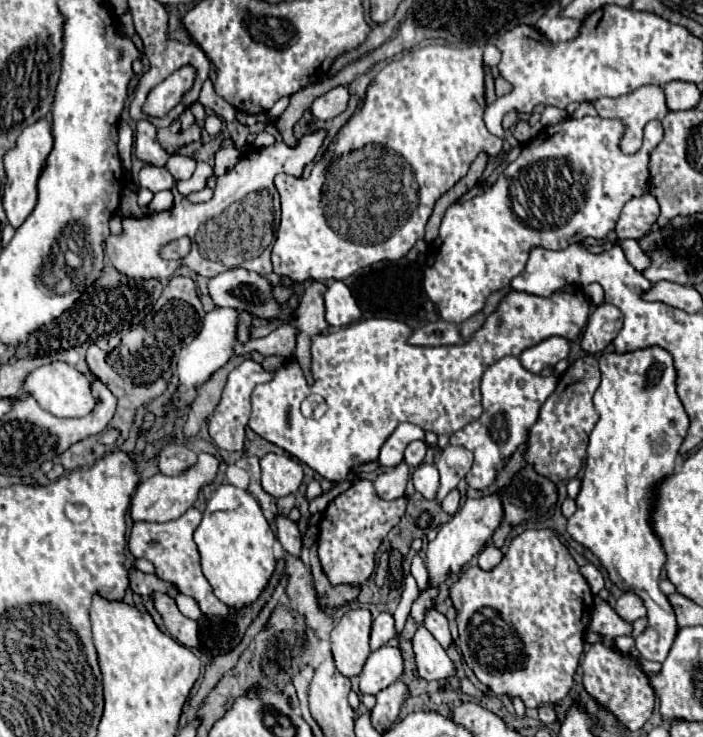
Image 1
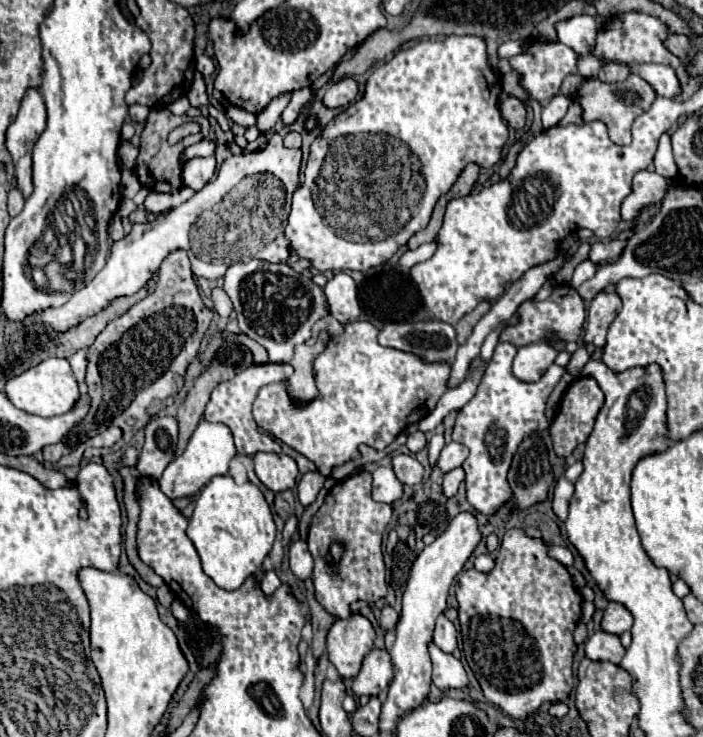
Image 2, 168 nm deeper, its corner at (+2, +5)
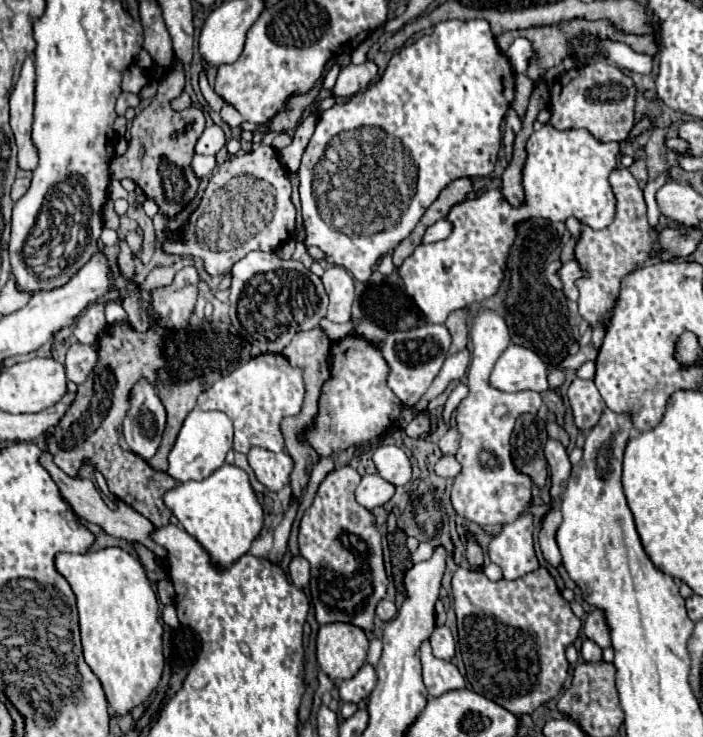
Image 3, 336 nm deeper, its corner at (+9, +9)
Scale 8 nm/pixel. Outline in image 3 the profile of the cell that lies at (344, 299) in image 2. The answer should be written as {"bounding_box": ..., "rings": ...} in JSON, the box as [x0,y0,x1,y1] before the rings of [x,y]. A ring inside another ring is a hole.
{"bounding_box":[322,266,356,324],"rings":[[[328,266],[322,276],[326,294],[330,296],[328,306],[328,320],[344,324],[350,320],[350,308],[356,298],[354,294],[354,280],[342,266]]]}

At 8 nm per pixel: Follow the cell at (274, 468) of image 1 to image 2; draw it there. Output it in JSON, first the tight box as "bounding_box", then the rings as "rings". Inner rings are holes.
{"bounding_box":[255,452,297,492],"rings":[[[257,452],[255,458],[255,474],[257,478],[273,492],[291,490],[297,482],[297,464],[287,454],[273,452]]]}

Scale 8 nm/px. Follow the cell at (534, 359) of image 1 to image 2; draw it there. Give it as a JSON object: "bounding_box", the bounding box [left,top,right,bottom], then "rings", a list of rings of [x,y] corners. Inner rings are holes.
{"bounding_box":[513,342,559,382],"rings":[[[547,342],[521,346],[517,350],[517,356],[515,356],[515,362],[513,362],[515,378],[519,378],[523,382],[535,382],[553,364],[557,354],[559,352]]]}

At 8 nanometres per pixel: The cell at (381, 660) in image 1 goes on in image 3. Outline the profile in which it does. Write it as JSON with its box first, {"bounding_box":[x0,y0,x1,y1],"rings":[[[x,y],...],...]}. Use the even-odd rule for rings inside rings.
{"bounding_box":[338,664,376,704],"rings":[[[364,664],[354,678],[344,680],[340,684],[340,688],[338,688],[340,700],[358,704],[358,702],[362,702],[364,698],[370,696],[374,686],[376,686],[376,672],[374,672],[374,668],[370,664]]]}

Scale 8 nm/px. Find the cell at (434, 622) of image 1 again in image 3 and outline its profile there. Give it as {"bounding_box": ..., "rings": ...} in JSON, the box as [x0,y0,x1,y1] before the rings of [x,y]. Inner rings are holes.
{"bounding_box":[430,626,454,660],"rings":[[[436,626],[436,630],[430,636],[430,644],[436,658],[450,660],[454,656],[454,638],[446,626]]]}

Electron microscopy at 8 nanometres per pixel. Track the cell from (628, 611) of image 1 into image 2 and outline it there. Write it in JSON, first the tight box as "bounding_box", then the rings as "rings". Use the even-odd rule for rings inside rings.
{"bounding_box":[601,602,633,634],"rings":[[[609,602],[609,606],[605,608],[605,614],[603,614],[601,628],[611,634],[623,634],[625,630],[631,630],[631,626],[633,626],[631,612],[619,602]]]}

